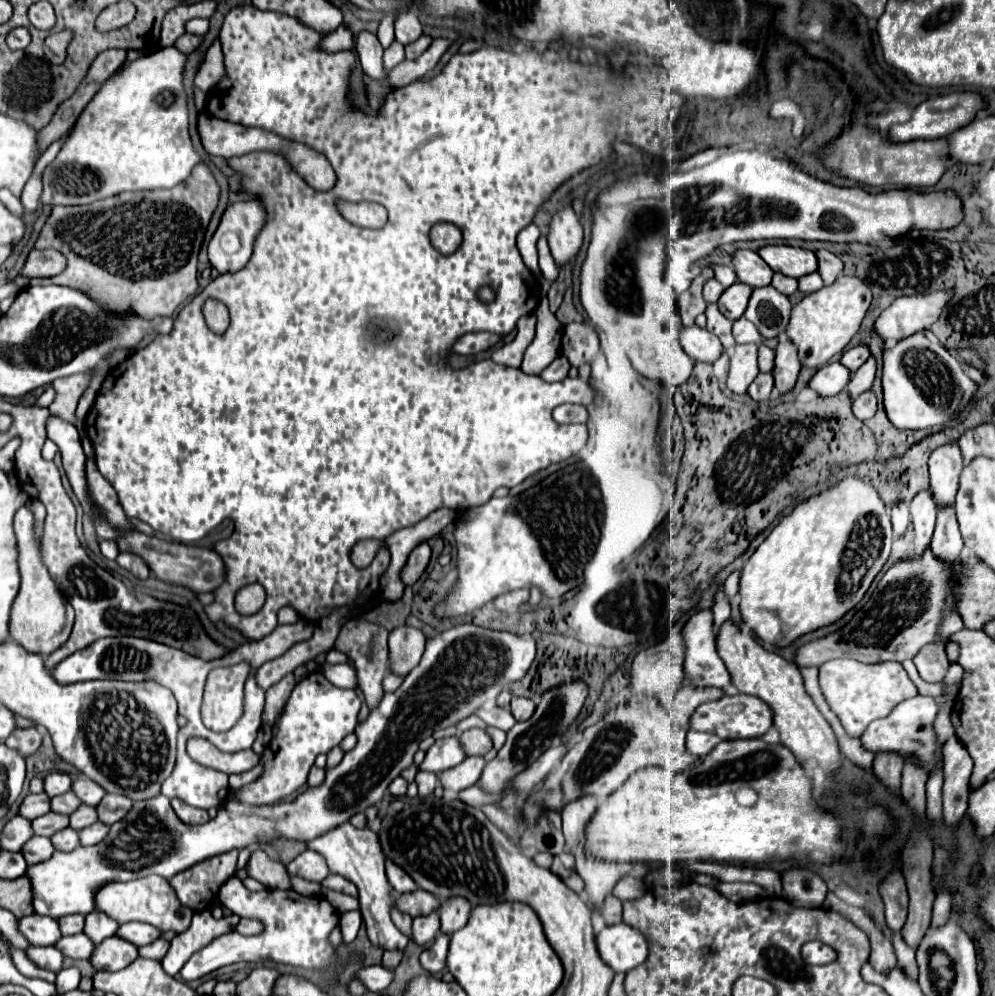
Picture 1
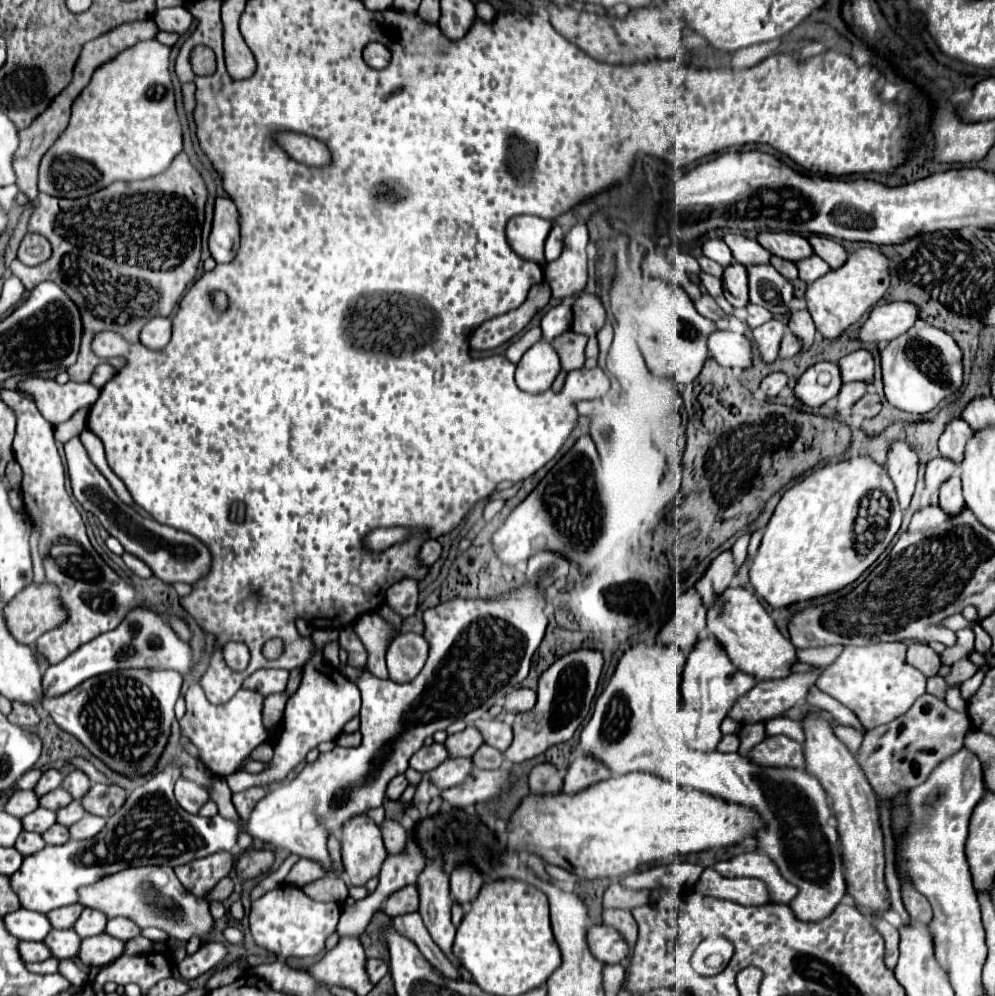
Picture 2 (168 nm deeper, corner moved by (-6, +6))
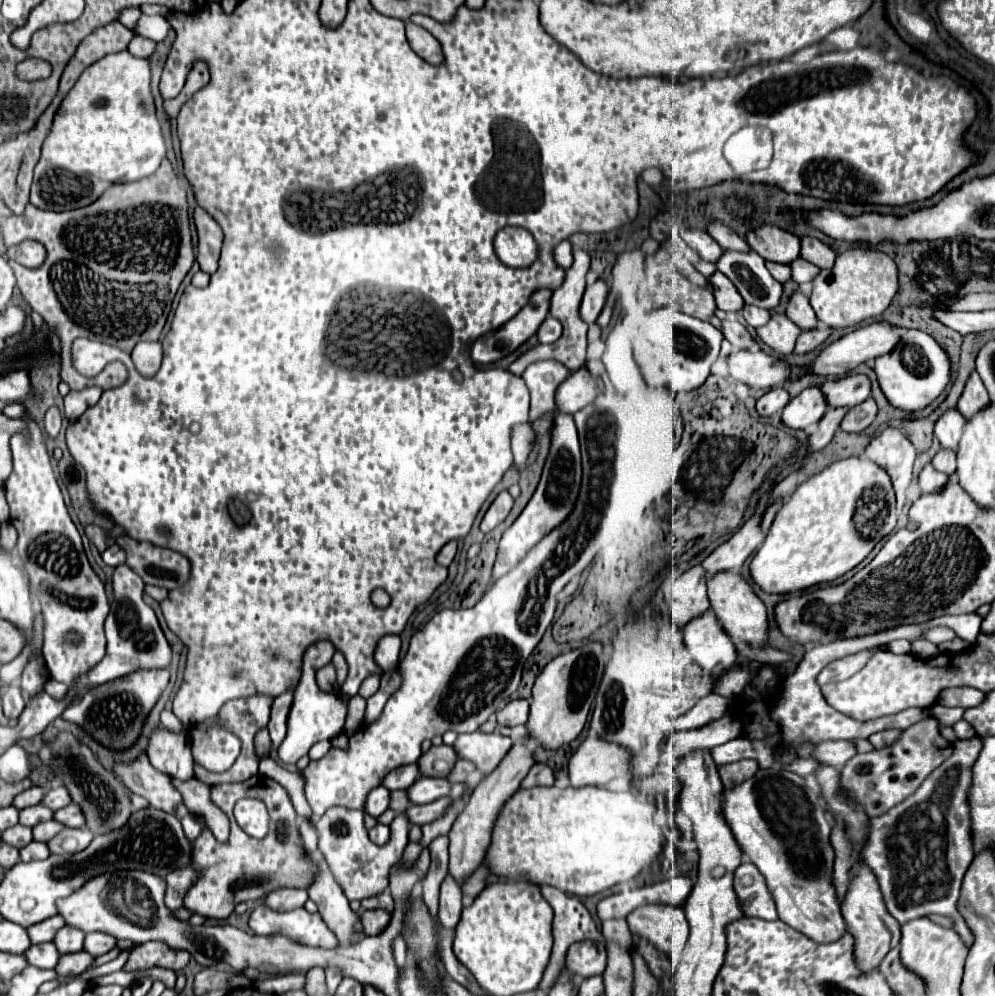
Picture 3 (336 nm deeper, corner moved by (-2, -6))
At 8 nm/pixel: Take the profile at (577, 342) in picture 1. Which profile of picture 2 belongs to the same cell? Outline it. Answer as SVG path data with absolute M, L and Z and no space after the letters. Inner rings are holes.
M596 295L578 297L572 305L572 311L574 311L574 323L572 323L574 333L594 337L604 327L606 311Z

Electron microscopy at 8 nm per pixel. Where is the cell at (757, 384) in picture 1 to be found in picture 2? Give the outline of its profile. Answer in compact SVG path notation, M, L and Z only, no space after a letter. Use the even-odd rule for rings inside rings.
M770 373L768 377L762 379L760 389L762 389L768 397L776 397L776 395L782 391L782 387L786 387L786 383L788 383L788 379L786 379L784 373Z

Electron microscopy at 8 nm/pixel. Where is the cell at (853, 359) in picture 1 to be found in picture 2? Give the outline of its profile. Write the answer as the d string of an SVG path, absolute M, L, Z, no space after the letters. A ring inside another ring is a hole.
M858 349L838 361L842 381L872 381L874 379L874 357L866 349Z

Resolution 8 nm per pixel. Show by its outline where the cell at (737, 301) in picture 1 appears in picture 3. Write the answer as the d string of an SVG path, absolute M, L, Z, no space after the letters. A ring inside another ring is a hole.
M716 271L712 277L708 277L708 283L712 285L716 305L722 311L740 311L744 307L744 299L740 297L734 283L720 271Z

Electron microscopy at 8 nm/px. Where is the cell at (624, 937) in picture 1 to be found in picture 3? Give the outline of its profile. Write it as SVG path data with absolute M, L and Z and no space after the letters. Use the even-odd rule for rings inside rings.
M580 941L566 951L566 969L574 977L602 975L606 967L606 947L596 941Z

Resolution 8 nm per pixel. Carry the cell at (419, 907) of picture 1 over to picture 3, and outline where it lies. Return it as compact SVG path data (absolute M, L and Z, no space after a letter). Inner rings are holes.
M382 909L360 913L360 923L362 923L364 935L380 935L388 927L388 921L390 921L390 915Z

